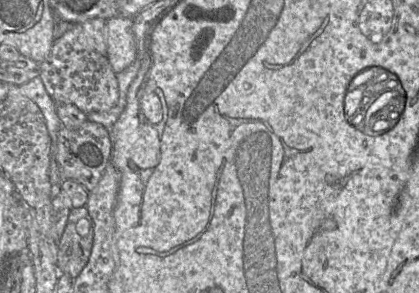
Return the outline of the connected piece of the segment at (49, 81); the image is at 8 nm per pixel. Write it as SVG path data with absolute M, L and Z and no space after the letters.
M101 18L75 24L54 40L49 55L39 63L39 78L55 103L73 104L89 114L110 110L118 102L117 74L107 56L105 24L106 20Z

